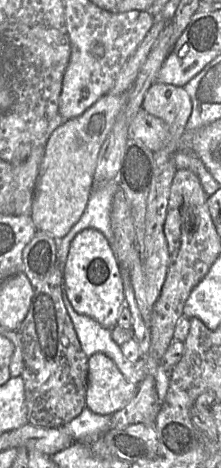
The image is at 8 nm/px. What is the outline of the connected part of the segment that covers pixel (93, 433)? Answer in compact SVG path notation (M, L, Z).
M86 406L82 412L64 425L69 430L75 441L98 440L109 429L111 415L93 413Z

